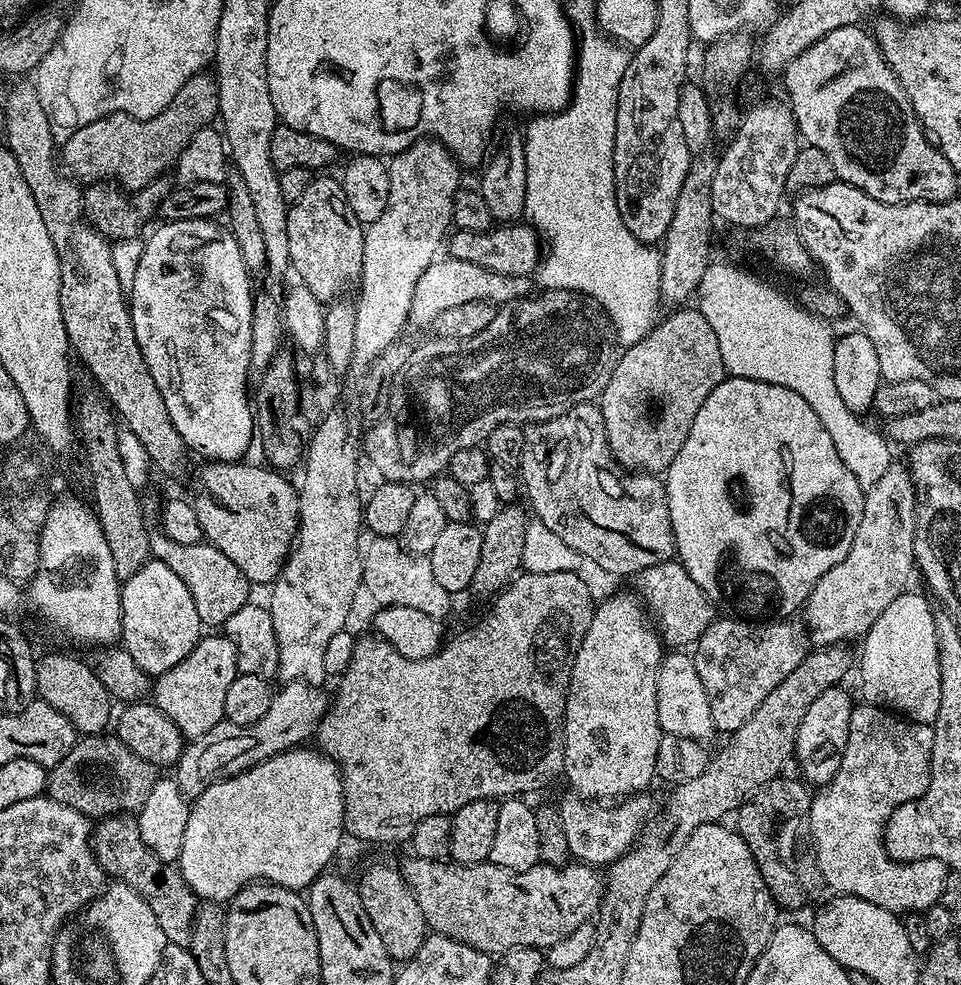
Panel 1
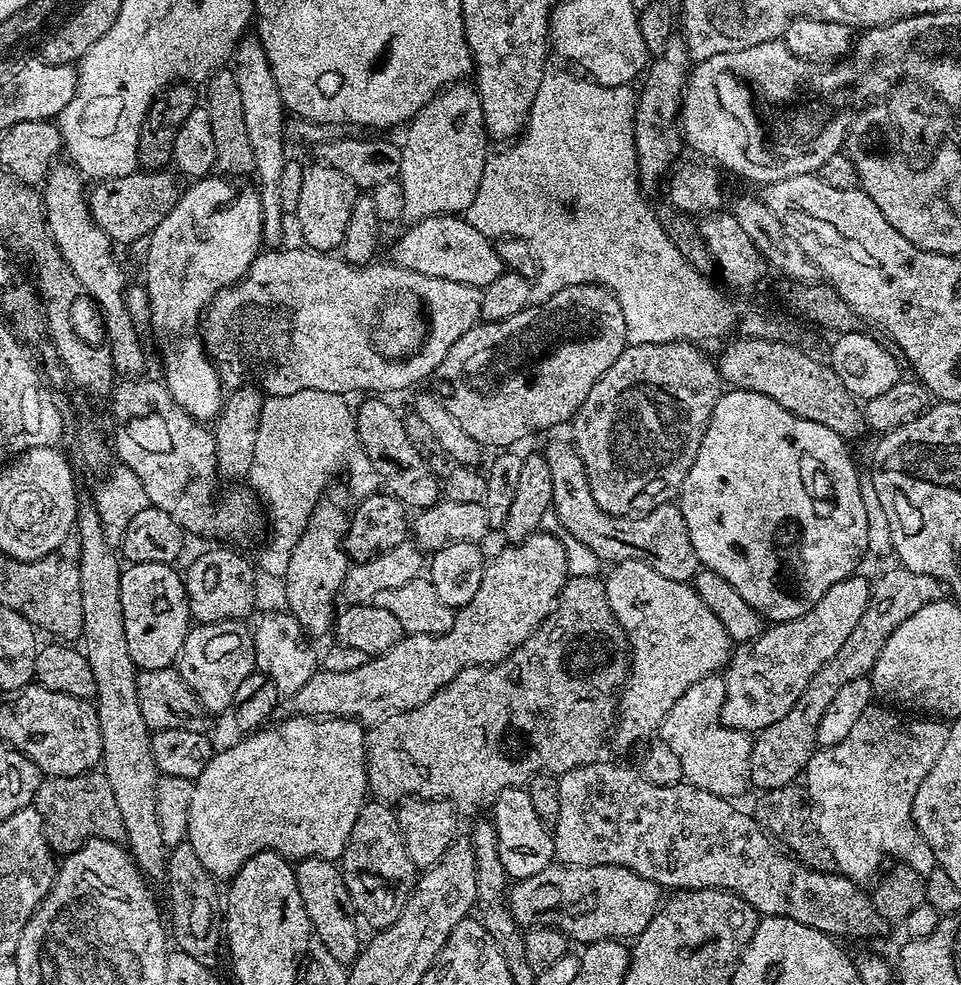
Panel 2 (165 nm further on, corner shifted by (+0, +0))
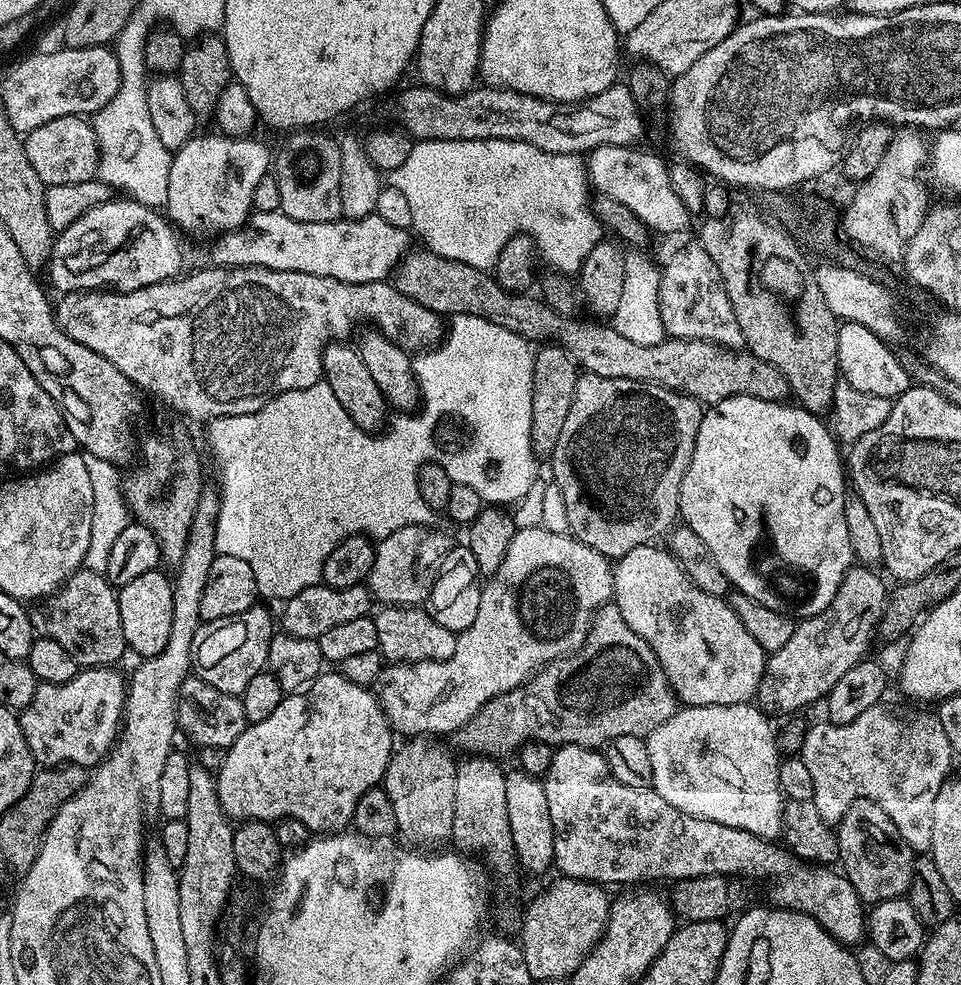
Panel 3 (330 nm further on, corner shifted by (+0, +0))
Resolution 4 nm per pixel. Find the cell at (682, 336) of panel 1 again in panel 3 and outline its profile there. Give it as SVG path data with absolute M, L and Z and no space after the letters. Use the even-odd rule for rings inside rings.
M591 374L581 375L578 386L574 390L574 403L570 406L570 415L562 426L562 435L558 438L558 446L550 454L552 460L551 479L562 490L562 498L566 502L566 518L570 521L568 532L581 540L586 546L598 550L609 558L619 558L630 554L634 546L653 543L657 538L663 537L677 523L680 516L680 491L682 478L686 478L686 470L692 461L694 446L698 438L698 426L702 422L705 409L699 400L687 396L685 392L675 392L663 388L661 384L647 384L644 380L631 380L630 378L602 378Z

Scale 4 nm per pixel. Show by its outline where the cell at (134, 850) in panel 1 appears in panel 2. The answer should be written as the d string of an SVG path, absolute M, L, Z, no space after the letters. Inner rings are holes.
M93 770L77 776L44 776L36 791L34 807L41 816L49 846L56 854L78 850L85 840L124 840L122 814L103 771Z

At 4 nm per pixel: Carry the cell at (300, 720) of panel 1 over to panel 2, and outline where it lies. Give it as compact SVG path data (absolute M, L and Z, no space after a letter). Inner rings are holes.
M537 530L518 540L509 543L492 561L485 563L480 570L480 581L468 603L453 615L452 625L448 632L440 636L426 634L401 635L400 641L390 650L368 658L364 665L356 670L342 673L328 673L318 670L293 696L283 701L282 708L288 716L318 716L327 718L338 716L341 720L354 720L364 726L371 726L377 720L393 712L409 712L417 708L434 695L442 686L452 681L463 668L487 666L503 660L525 640L533 629L548 616L552 610L559 590L566 579L564 554L560 544L546 530Z

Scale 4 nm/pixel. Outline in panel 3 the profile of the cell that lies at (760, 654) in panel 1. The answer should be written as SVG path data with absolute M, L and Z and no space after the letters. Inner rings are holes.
M868 566L849 568L834 594L834 602L830 602L830 606L826 606L822 614L803 617L797 623L794 634L790 634L786 646L782 646L782 650L774 650L770 653L765 659L762 682L755 694L759 707L765 713L792 712L788 714L796 714L799 713L796 712L799 708L804 708L807 704L814 703L815 700L823 701L828 691L834 686L834 682L838 682L838 678L842 678L846 670L850 670L869 655L868 647L872 644L872 636L874 640L880 620L890 604L890 592L884 589L885 577L881 576Z

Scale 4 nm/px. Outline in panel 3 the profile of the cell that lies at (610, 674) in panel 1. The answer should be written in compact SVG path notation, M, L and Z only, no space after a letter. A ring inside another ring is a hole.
M655 543L634 546L630 554L615 561L612 569L614 603L622 618L626 618L626 626L630 626L634 634L652 645L654 654L681 705L693 708L749 703L762 682L766 659L764 647L755 638L750 638L750 630L742 626L742 618L734 614L724 596L698 590L698 586L684 573L680 561L671 551L664 546L656 547Z

